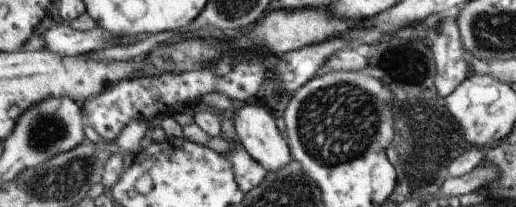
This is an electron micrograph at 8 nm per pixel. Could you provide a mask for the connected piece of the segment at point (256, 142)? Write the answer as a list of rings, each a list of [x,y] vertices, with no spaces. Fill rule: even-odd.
[[[242,105],[236,109],[233,122],[246,151],[268,172],[280,171],[292,161],[289,142],[284,141],[276,118],[264,107]]]

